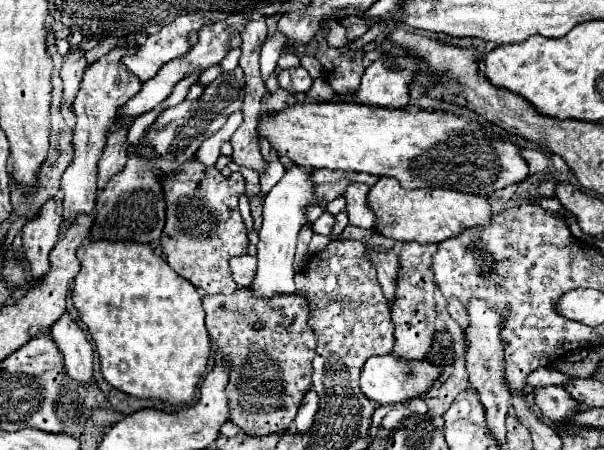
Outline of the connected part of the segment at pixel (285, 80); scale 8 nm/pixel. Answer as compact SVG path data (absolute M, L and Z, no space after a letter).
M292 67L292 69L280 71L278 83L282 89L296 95L296 93L306 93L312 87L312 77L304 67Z

